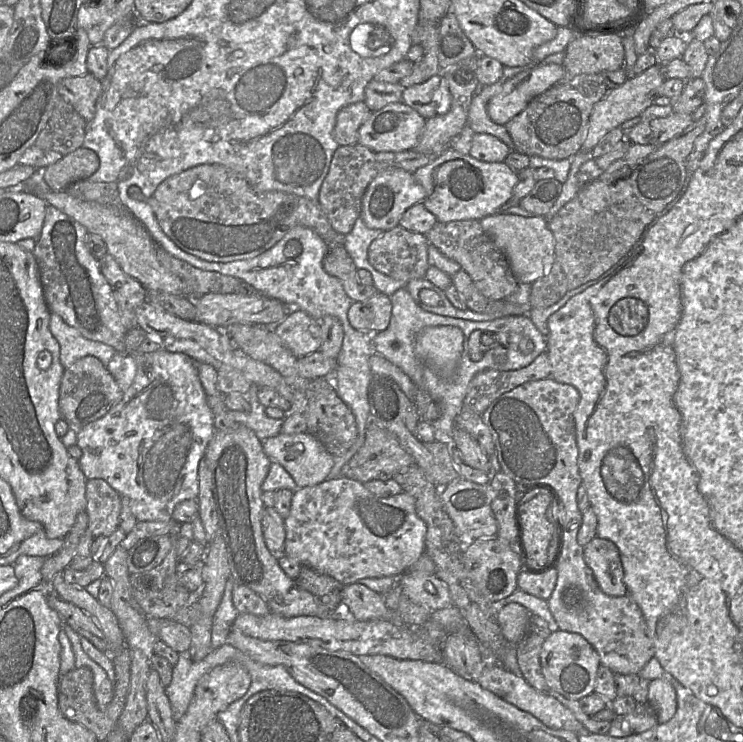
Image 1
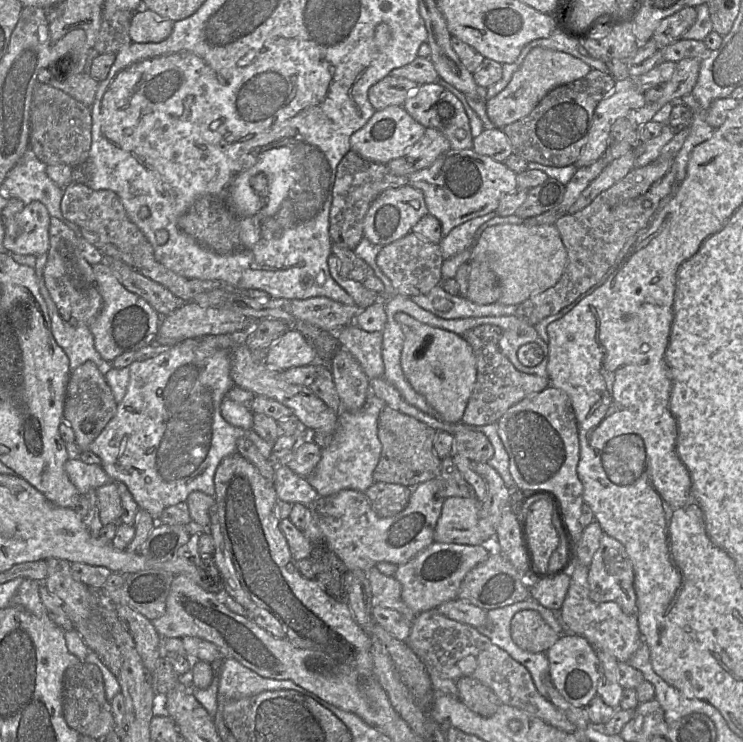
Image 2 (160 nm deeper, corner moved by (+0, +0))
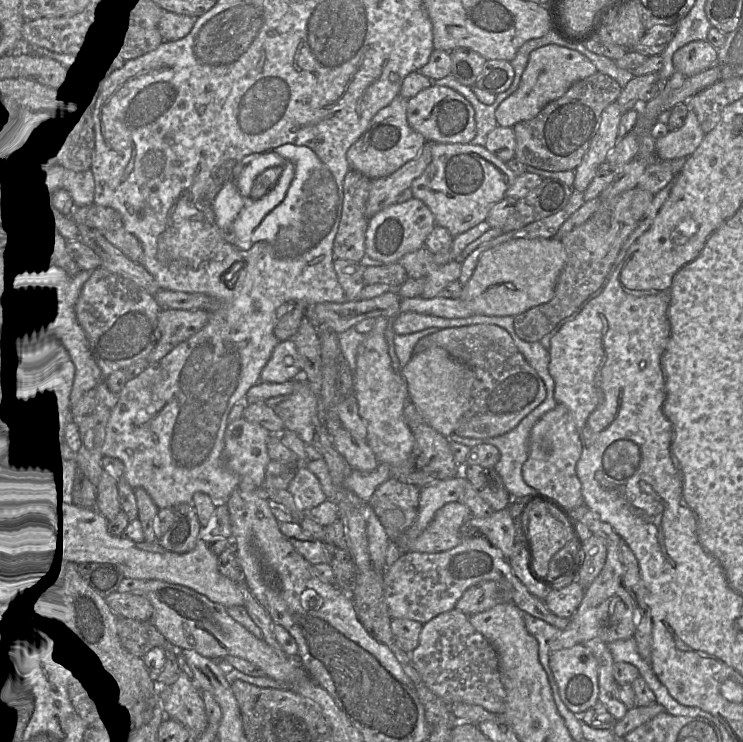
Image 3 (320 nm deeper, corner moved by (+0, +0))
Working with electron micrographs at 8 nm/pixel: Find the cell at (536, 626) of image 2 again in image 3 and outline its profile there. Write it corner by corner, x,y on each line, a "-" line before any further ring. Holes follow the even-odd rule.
585,504
569,510
569,512
577,522
586,525
593,535
602,539
607,549
607,556
599,575
588,588
585,588
583,599
569,619
568,626
556,640
550,643
551,653
570,648
593,638
601,639
606,644
620,639
627,639
634,637
636,630
637,609
632,597
622,583
624,565
621,560
621,544
623,539
610,524
602,521
599,515

